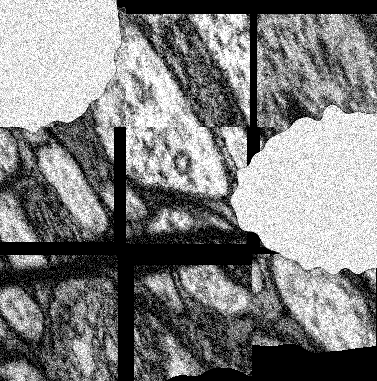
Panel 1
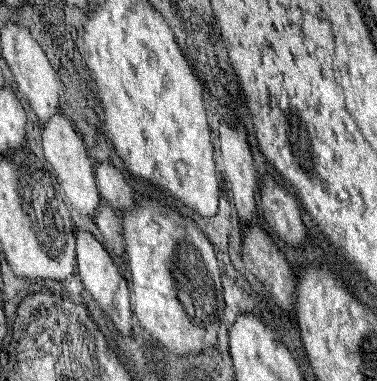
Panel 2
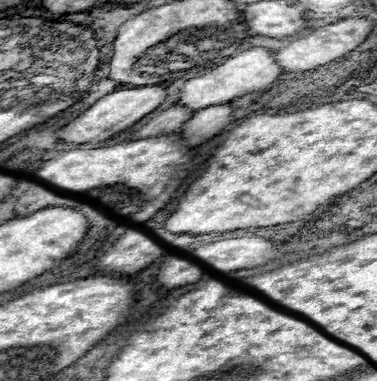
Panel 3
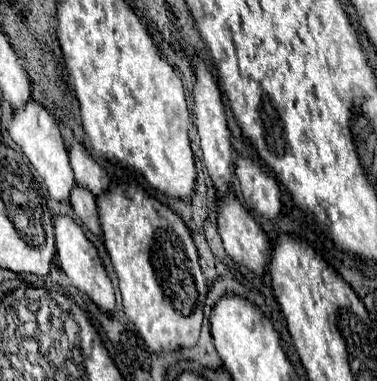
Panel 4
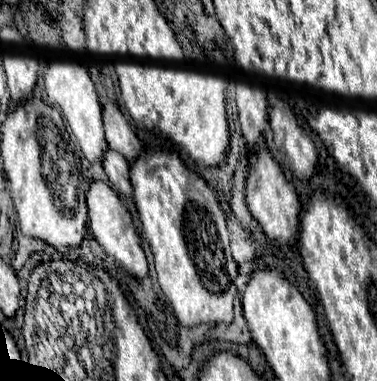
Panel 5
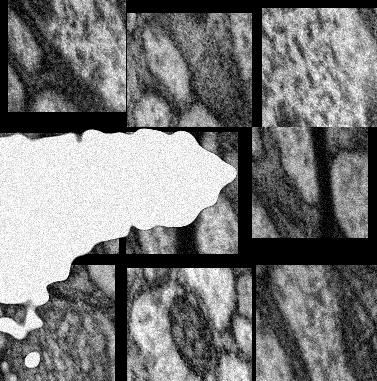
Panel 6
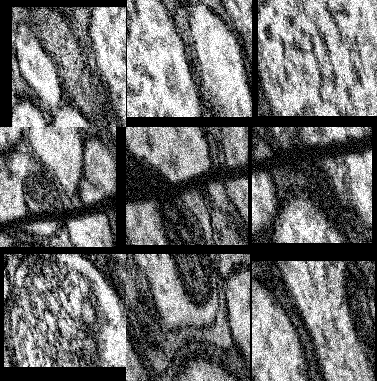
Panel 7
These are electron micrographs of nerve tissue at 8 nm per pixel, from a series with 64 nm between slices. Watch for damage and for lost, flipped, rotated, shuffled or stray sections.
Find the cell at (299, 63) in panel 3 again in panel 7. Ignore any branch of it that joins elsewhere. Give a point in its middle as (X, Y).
(36, 66)

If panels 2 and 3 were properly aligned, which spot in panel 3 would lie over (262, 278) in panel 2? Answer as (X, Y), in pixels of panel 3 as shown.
(116, 244)

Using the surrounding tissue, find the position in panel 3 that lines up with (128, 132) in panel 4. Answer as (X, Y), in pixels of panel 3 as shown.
(249, 165)

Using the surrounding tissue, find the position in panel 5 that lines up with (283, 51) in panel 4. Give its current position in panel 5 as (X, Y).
(313, 64)

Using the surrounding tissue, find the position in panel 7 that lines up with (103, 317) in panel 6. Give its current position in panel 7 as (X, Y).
(95, 274)

